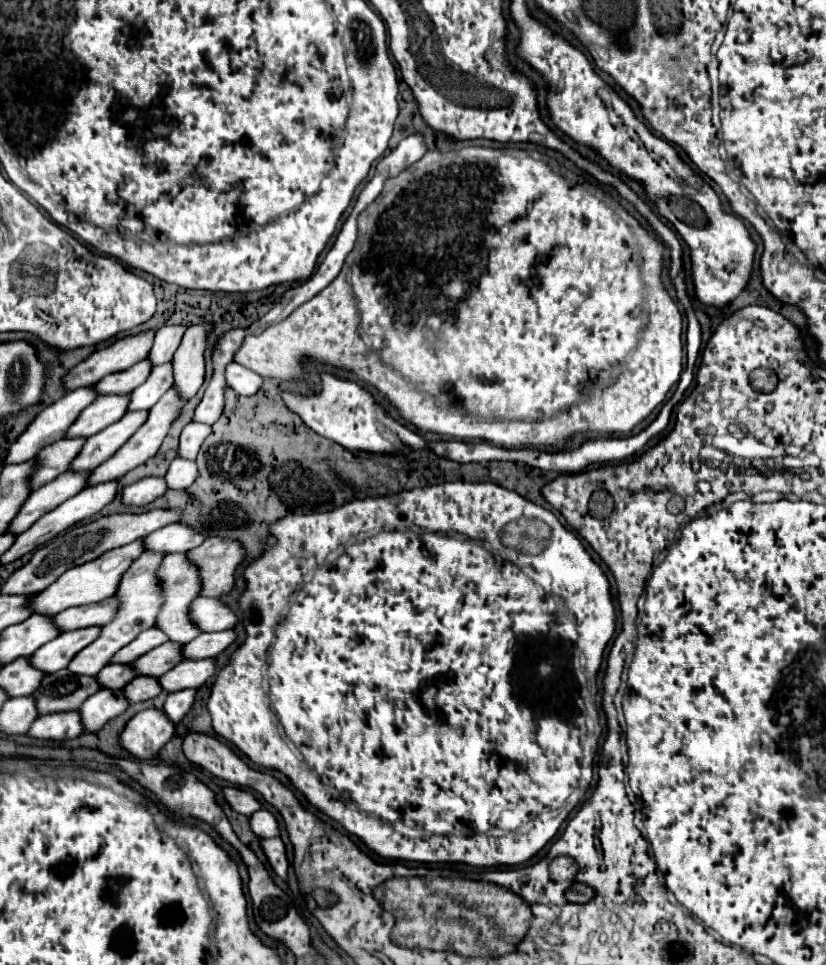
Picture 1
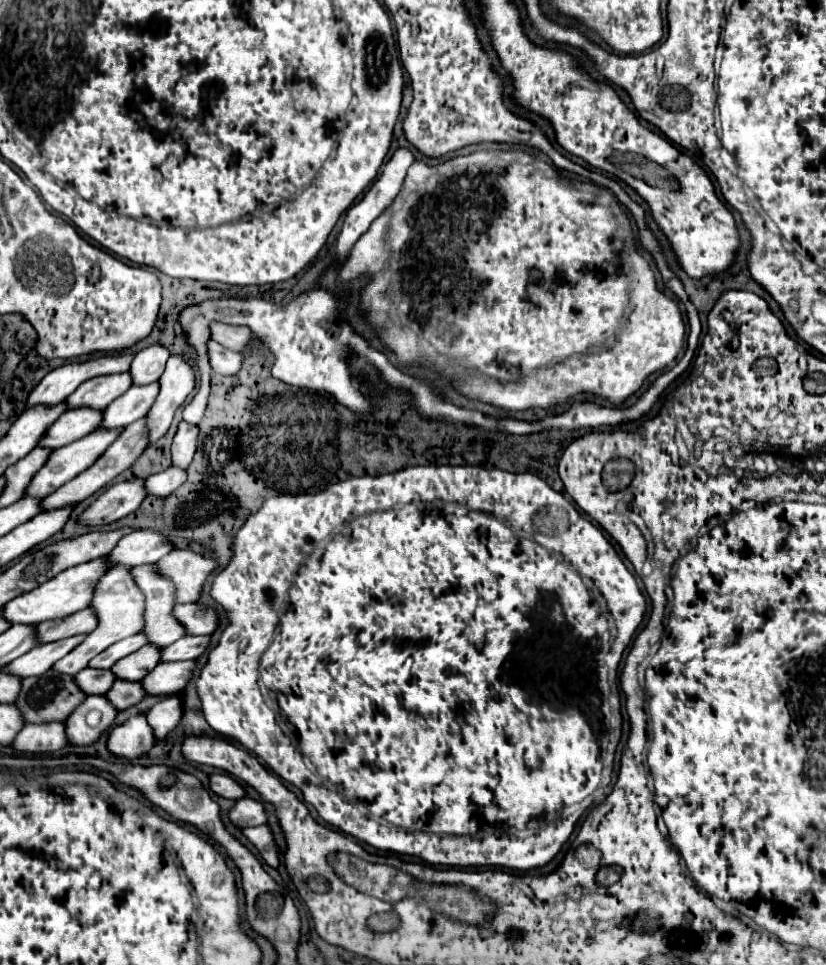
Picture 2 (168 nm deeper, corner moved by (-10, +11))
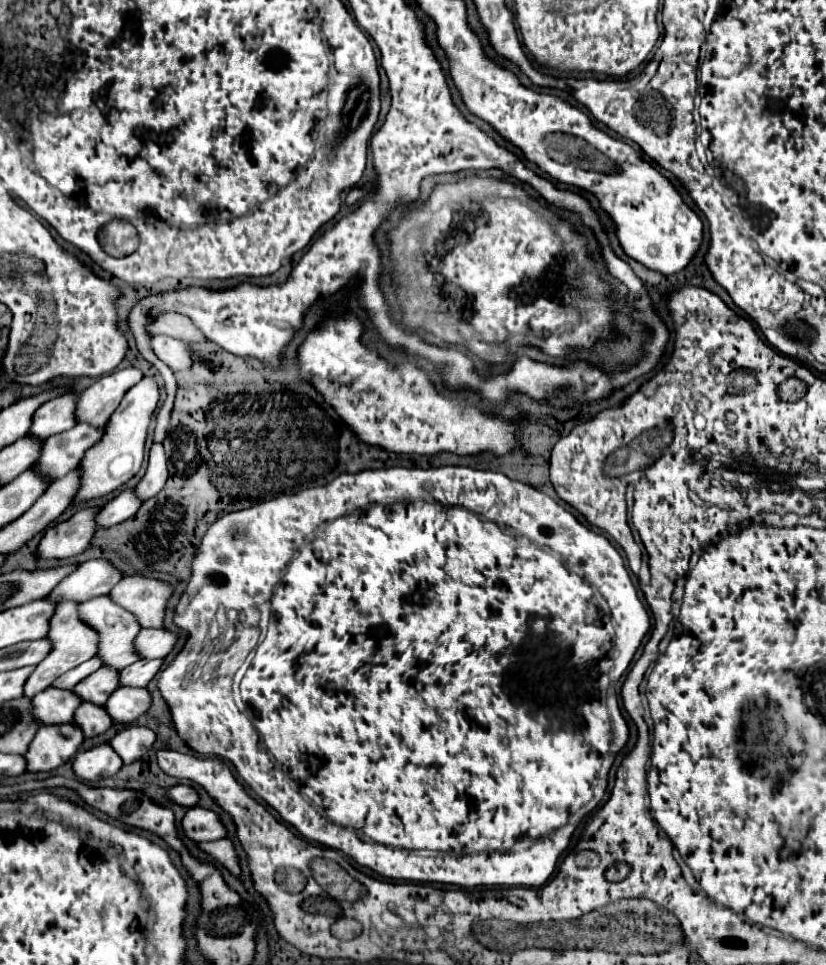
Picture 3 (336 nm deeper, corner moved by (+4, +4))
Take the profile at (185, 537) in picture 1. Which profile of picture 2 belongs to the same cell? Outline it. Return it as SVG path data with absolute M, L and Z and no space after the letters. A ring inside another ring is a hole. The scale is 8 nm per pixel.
M132 531L124 535L118 545L106 555L106 563L110 569L114 567L138 567L156 563L164 553L170 553L172 545L160 537L156 531Z

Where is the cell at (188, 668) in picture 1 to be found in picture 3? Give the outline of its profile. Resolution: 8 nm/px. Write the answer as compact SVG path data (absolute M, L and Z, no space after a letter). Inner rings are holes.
M118 688L106 702L106 710L114 722L132 724L148 712L152 704L148 688Z

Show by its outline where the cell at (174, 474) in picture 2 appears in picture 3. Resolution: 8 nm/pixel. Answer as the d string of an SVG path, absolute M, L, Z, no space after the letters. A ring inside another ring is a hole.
M126 488L122 490L116 498L112 498L104 510L96 516L96 522L98 522L98 528L108 528L108 526L114 526L118 522L124 522L128 518L132 518L138 508L142 504L142 498L134 494L134 488Z

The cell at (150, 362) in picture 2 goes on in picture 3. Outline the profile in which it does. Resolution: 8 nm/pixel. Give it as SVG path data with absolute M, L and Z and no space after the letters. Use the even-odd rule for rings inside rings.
M122 368L112 374L100 376L92 386L88 386L78 400L76 418L78 422L88 422L94 426L104 426L106 420L114 414L122 396L142 380L142 372L138 368Z

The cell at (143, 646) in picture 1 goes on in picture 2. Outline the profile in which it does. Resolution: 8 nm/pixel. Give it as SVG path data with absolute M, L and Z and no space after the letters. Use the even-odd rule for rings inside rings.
M136 633L136 635L132 635L132 637L126 637L126 639L118 641L118 643L114 643L114 645L110 645L110 647L108 647L106 651L102 651L100 655L96 655L96 657L88 663L88 667L94 667L94 669L110 669L118 659L134 653L136 649L144 647L146 643L148 643L148 641L144 641L144 635L142 635L142 633Z

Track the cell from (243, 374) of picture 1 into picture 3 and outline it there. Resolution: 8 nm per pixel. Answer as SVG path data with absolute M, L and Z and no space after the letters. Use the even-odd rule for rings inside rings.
M158 334L158 336L152 336L152 350L174 372L186 370L192 364L192 350L182 340L176 340L176 338L160 336Z

